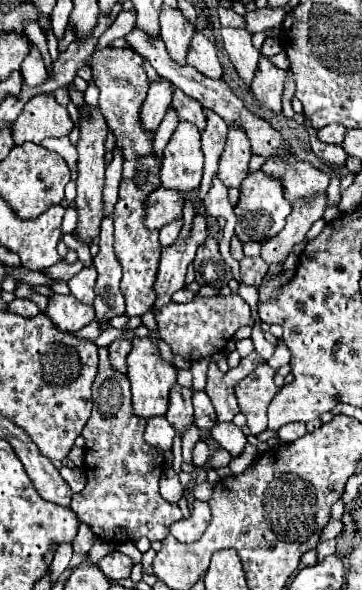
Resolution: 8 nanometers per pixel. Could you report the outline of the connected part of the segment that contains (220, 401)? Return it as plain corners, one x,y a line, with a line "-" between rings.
252,352
250,356
242,358
236,368
230,368
226,374
220,372
214,362
210,362
208,380
206,380
204,390
206,390
206,394
210,396
210,400
214,404
218,422
230,422
240,412
236,396
234,396
234,386
242,378
246,378
260,362
262,362
262,358
256,352

